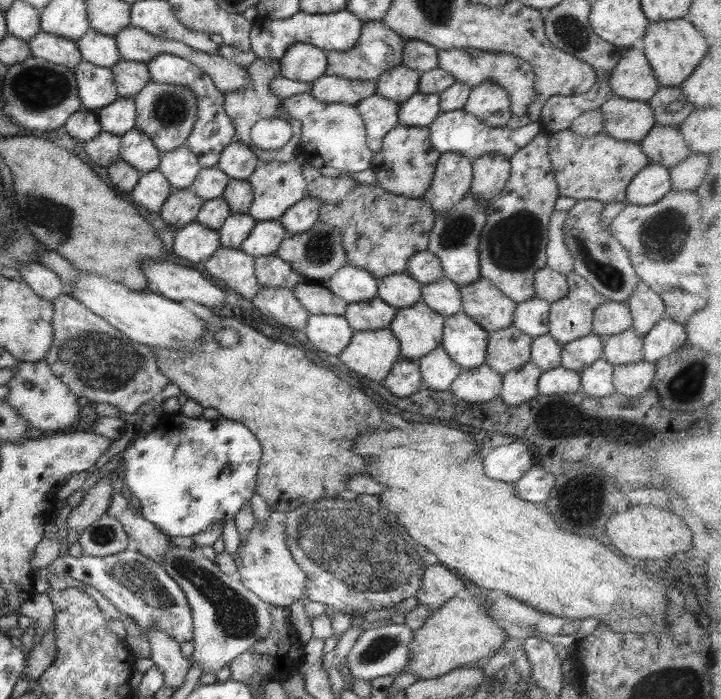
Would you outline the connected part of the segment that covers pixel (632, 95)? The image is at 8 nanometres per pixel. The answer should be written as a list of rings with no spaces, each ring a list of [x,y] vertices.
[[[632,47],[622,48],[621,58],[613,67],[608,85],[615,97],[645,103],[661,87],[645,55]]]

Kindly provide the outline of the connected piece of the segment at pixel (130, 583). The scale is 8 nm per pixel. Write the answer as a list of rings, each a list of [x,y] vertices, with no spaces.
[[[123,549],[121,552],[100,557],[93,555],[58,556],[51,564],[41,568],[35,574],[33,578],[35,593],[44,592],[48,587],[46,574],[52,572],[65,572],[73,580],[93,586],[113,604],[113,608],[119,612],[119,618],[123,620],[128,618],[134,623],[136,621],[137,628],[141,632],[147,627],[155,627],[175,640],[177,644],[192,640],[192,614],[185,595],[177,583],[162,569],[161,564],[153,562],[139,551]]]

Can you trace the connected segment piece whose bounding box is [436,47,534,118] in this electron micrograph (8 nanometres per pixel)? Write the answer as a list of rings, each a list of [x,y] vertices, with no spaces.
[[[451,48],[436,51],[438,68],[447,71],[455,83],[463,83],[468,87],[479,86],[484,82],[499,85],[506,93],[510,102],[509,110],[512,116],[525,116],[529,103],[534,99],[534,74],[522,58],[502,52],[483,51],[471,48]]]

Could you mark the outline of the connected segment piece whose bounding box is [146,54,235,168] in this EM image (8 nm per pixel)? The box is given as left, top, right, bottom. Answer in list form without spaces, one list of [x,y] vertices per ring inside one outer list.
[[[157,54],[155,58],[146,63],[146,67],[151,82],[184,86],[195,95],[195,120],[191,133],[184,144],[191,151],[191,154],[198,158],[201,168],[215,167],[221,151],[235,140],[233,124],[231,124],[223,108],[225,94],[215,88],[212,80],[202,70],[173,54]]]

